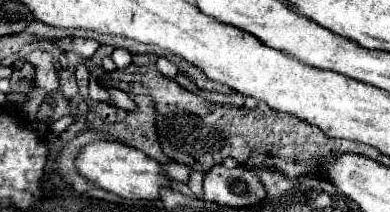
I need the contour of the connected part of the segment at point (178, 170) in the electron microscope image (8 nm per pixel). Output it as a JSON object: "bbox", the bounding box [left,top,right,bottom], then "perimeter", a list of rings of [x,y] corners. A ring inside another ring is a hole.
{"bbox":[164,163,190,183],"perimeter":[[[166,163],[166,165],[164,165],[164,171],[166,171],[172,179],[176,179],[176,181],[180,181],[180,183],[188,183],[188,179],[190,179],[188,167],[178,165],[178,163]]]}

